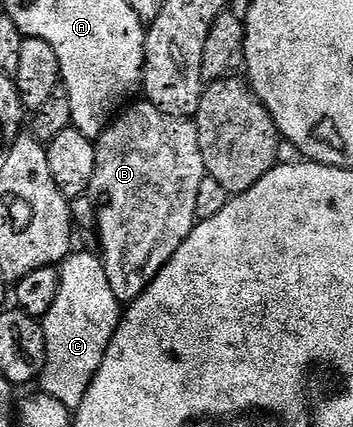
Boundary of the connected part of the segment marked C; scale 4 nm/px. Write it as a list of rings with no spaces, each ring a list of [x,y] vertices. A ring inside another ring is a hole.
[[[73,251],[59,265],[58,298],[54,298],[54,306],[50,306],[42,318],[46,362],[40,371],[38,384],[47,396],[58,398],[58,402],[70,410],[80,408],[122,315],[121,302],[114,298],[114,290],[110,290],[110,278],[106,278],[103,259],[92,252]]]

